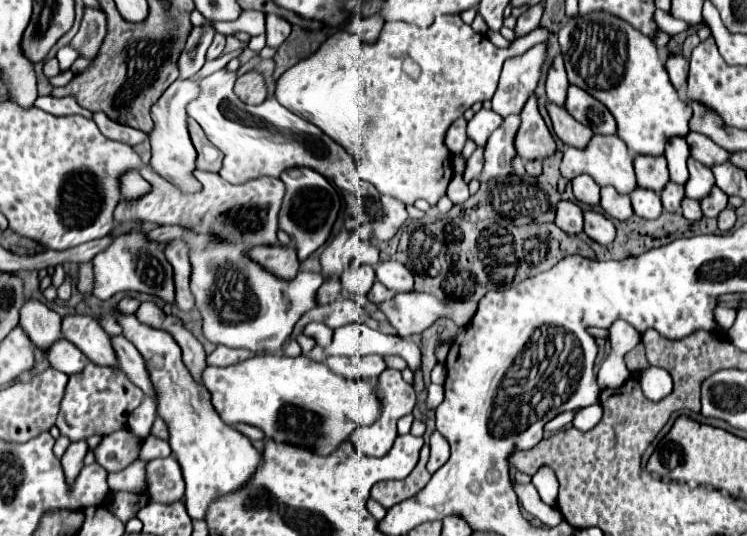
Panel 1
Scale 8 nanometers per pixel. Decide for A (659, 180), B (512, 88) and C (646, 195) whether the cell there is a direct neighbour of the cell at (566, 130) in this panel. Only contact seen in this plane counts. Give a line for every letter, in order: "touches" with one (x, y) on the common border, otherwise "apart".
A: apart
B: apart
C: apart

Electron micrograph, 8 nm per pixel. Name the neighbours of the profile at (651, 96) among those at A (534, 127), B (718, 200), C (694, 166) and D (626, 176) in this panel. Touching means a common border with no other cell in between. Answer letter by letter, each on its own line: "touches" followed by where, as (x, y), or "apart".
A: apart
B: apart
C: apart
D: touches (625, 144)

